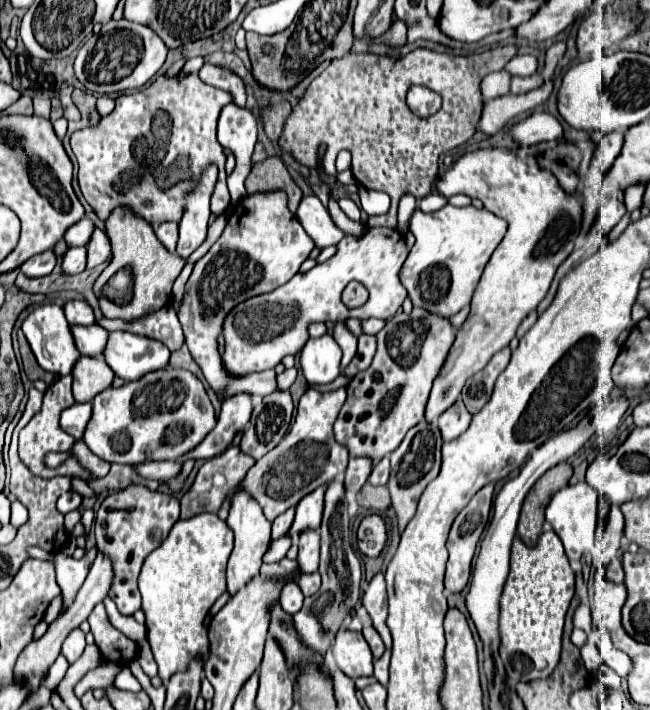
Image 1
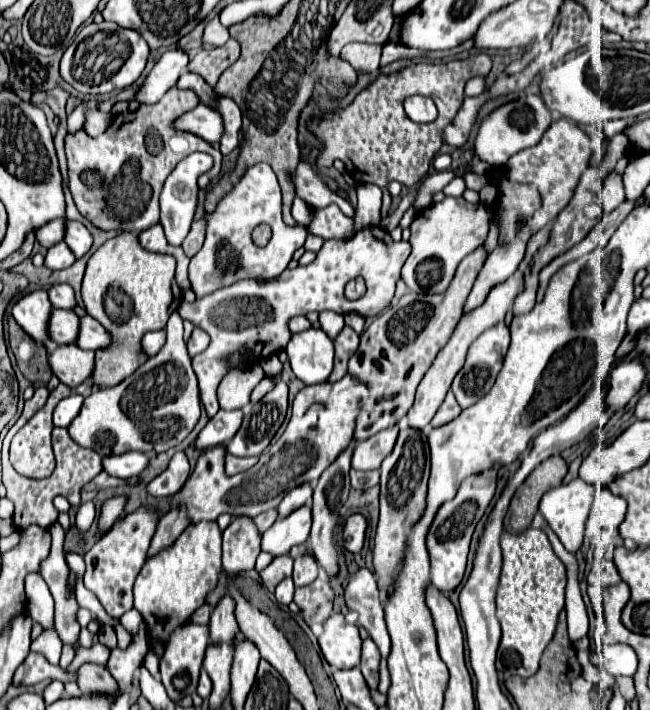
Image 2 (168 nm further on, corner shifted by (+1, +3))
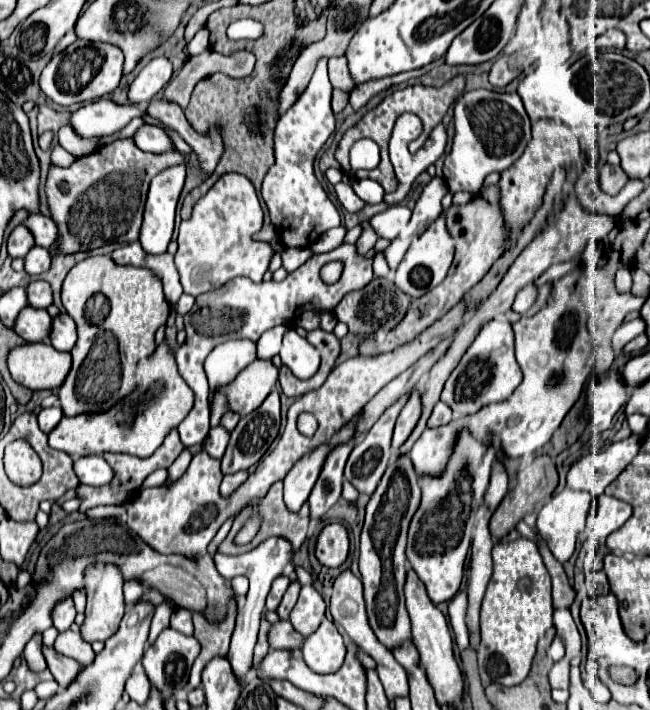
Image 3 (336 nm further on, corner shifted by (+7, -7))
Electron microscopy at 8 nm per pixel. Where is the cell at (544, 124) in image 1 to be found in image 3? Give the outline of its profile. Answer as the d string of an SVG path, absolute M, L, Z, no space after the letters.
M471 90L465 92L455 102L455 136L453 136L453 148L445 158L445 180L449 172L449 190L451 194L457 192L479 192L483 186L483 180L491 172L503 172L507 170L525 150L525 146L531 140L531 120L523 108L523 102L519 100L519 94L497 94L491 90Z

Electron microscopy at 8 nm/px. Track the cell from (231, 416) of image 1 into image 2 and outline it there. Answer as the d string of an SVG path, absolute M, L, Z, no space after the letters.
M219 410L207 422L207 426L199 432L199 436L195 440L195 448L201 452L201 450L213 448L213 446L221 446L221 444L225 446L239 430L241 418L243 418L241 410Z

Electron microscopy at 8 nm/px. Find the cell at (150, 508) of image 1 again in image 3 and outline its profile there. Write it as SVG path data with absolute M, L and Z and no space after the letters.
M91 564L85 572L85 594L87 594L87 610L85 610L85 624L81 626L81 634L87 642L107 640L119 628L119 622L125 614L125 600L123 600L123 574L115 564Z

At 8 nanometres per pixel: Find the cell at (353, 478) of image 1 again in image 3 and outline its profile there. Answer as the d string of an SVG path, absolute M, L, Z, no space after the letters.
M403 396L399 402L387 408L387 412L375 422L375 426L355 444L347 460L345 478L361 494L373 494L387 468L387 462L391 458L391 432L407 398L409 396Z

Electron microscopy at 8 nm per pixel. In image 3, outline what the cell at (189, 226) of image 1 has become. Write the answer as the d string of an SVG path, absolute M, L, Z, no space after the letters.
M185 166L159 172L149 186L145 216L141 226L141 246L147 254L163 254L173 238L179 194L185 184Z

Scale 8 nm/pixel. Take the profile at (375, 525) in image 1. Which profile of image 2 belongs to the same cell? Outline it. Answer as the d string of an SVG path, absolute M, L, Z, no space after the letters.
M351 514L345 520L345 526L343 526L343 548L347 552L357 554L363 548L365 528L367 528L367 520L361 514Z

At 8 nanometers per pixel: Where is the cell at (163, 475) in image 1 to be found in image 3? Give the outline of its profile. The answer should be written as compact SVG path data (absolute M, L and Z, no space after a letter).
M101 456L79 458L75 460L73 466L75 466L75 474L79 476L81 484L103 486L103 484L111 484L111 480L115 478L115 470Z

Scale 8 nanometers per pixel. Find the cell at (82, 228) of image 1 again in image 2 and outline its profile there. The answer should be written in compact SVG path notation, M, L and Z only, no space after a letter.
M57 218L43 224L41 228L35 230L35 240L45 248L53 246L53 242L61 242L61 234L65 234L63 224L65 224L65 218Z

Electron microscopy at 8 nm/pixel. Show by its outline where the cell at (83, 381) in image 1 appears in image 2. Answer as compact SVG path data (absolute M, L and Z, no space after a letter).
M75 344L57 346L47 356L51 372L69 388L79 386L93 372L93 354L81 350Z

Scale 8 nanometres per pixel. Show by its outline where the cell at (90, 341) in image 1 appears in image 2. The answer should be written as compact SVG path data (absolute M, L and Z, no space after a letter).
M53 308L47 326L49 340L55 344L71 344L77 338L77 326L79 326L79 316L73 310Z

